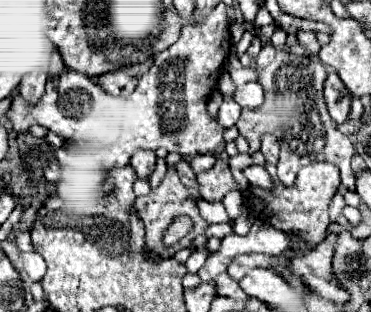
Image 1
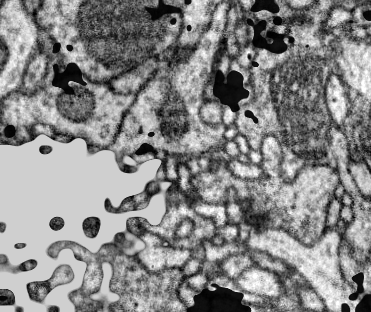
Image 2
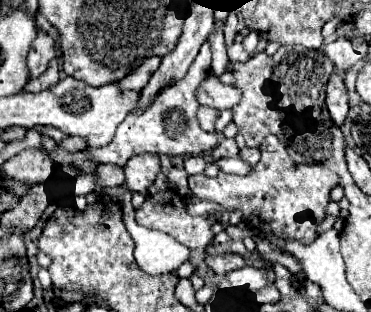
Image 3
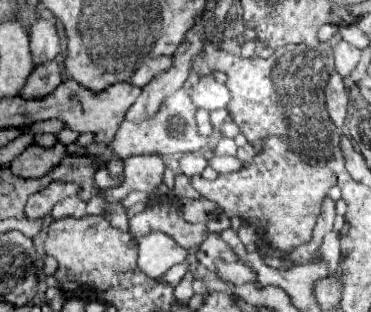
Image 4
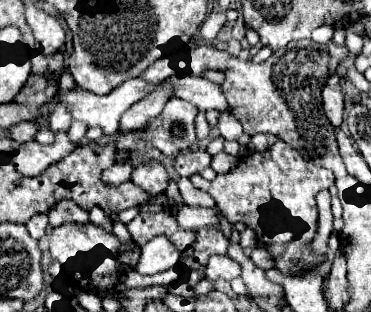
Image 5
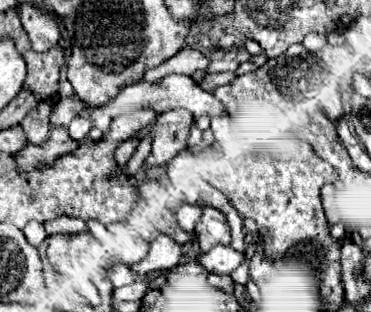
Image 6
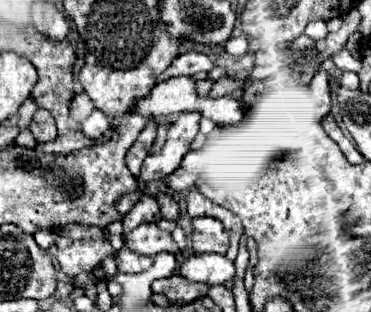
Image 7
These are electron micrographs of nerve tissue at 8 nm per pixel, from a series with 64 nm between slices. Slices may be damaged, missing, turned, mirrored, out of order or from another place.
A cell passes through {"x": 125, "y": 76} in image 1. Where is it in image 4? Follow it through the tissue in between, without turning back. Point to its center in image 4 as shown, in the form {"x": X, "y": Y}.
{"x": 151, "y": 70}

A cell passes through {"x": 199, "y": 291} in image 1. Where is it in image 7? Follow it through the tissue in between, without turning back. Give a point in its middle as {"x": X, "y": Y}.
{"x": 180, "y": 291}

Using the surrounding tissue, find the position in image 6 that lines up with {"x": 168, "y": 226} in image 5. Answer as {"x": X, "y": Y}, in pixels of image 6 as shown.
{"x": 172, "y": 219}

